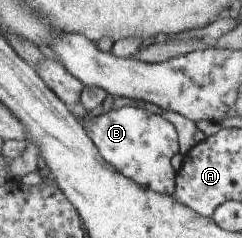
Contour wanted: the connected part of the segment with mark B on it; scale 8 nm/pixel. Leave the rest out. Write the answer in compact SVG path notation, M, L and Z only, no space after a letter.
M134 106L116 108L103 115L91 112L85 118L84 127L90 138L93 138L102 156L117 171L138 185L160 194L171 195L174 192L174 172L170 166L170 158L178 152L178 142L172 124L156 114Z

